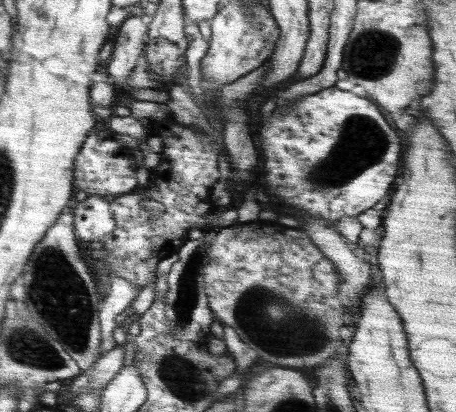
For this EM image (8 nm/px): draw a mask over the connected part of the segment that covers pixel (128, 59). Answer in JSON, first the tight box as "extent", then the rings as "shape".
{"extent":[106,16,152,87],"shape":[[[132,16],[125,19],[117,34],[115,46],[106,71],[114,78],[116,87],[127,87],[127,78],[136,67],[137,58],[144,52],[145,38],[152,19]]]}

